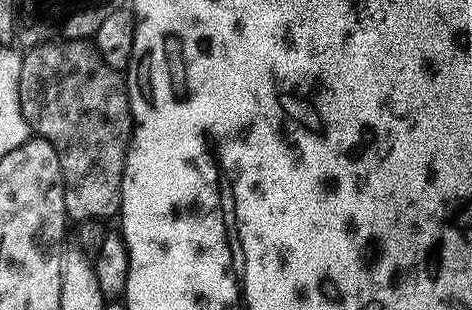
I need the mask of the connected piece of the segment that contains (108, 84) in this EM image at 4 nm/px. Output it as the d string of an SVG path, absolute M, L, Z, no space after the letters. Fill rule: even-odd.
M61 40L23 53L18 93L31 131L50 142L58 154L69 221L113 219L120 211L124 163L134 127L125 77L106 66L91 43Z

